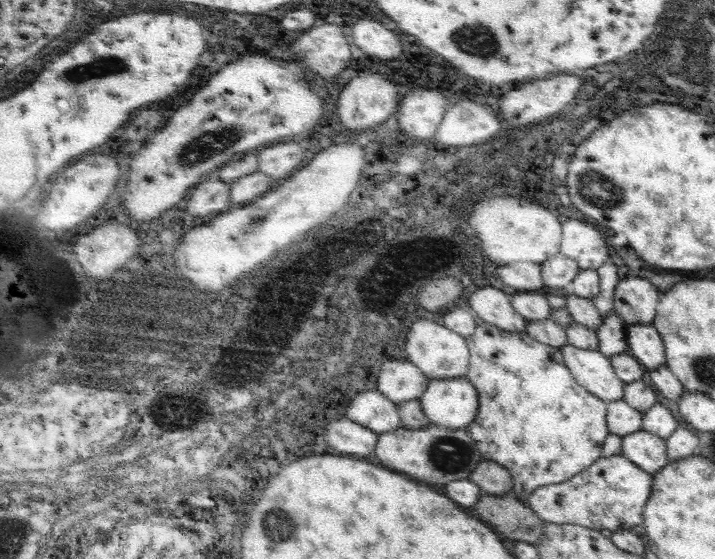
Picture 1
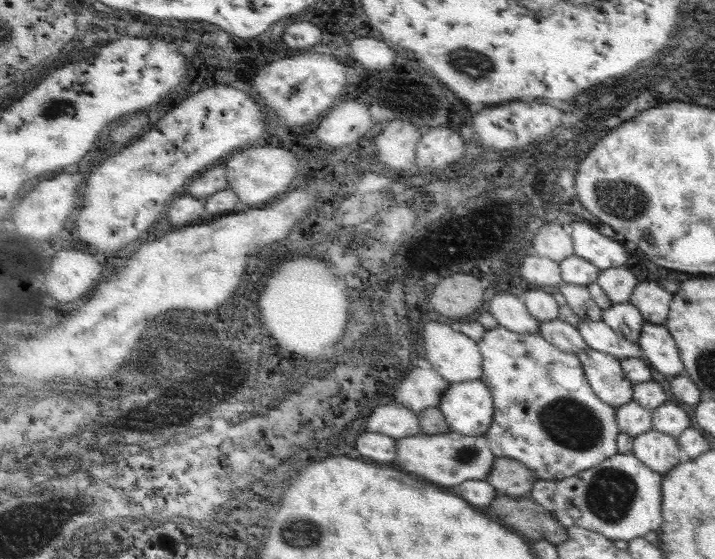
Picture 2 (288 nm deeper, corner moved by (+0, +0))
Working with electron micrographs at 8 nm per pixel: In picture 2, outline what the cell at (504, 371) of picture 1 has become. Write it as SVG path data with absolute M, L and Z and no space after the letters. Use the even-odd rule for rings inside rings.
M505 326L489 330L479 342L479 346L485 358L485 372L481 376L481 382L493 392L495 402L493 426L489 428L485 438L489 440L497 458L519 460L521 464L529 466L531 472L535 472L537 480L559 482L575 476L577 472L595 468L597 464L605 462L605 458L617 454L615 438L619 436L619 428L615 422L615 408L601 402L593 394L577 354L559 350L557 346L547 342L539 332L519 334Z

